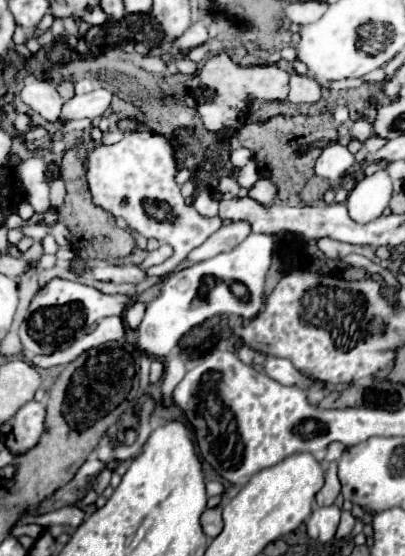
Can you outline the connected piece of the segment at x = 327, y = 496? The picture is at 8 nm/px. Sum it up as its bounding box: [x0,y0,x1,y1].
[317,462,341,505]

